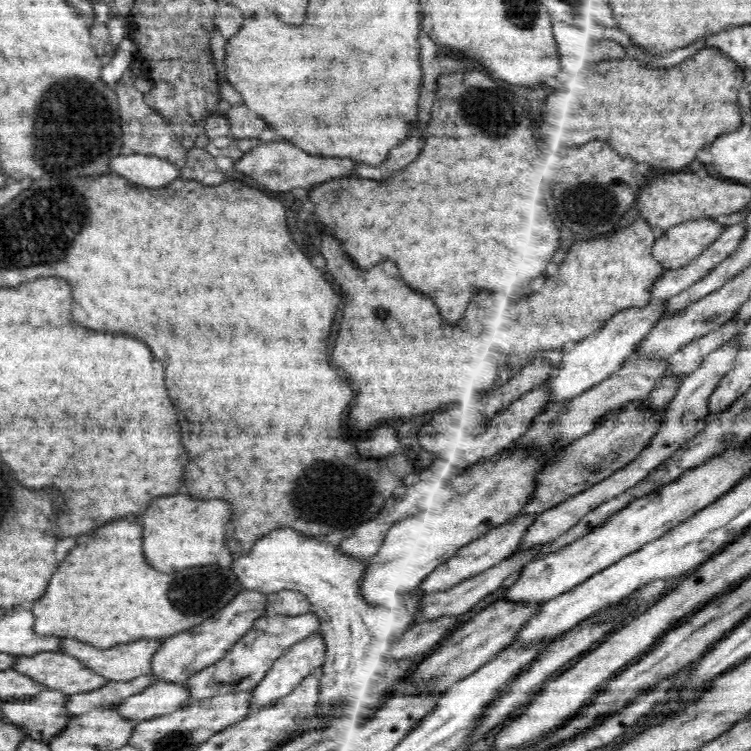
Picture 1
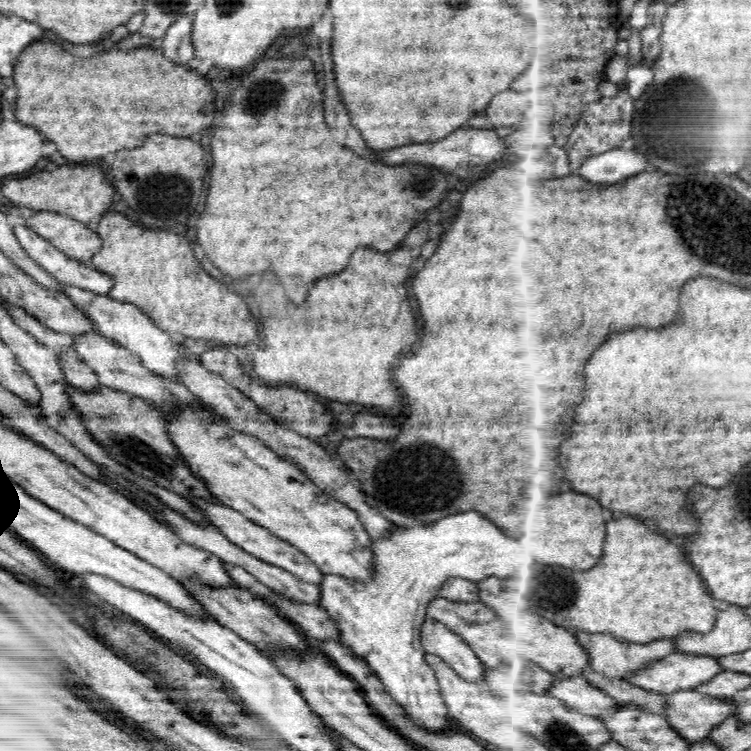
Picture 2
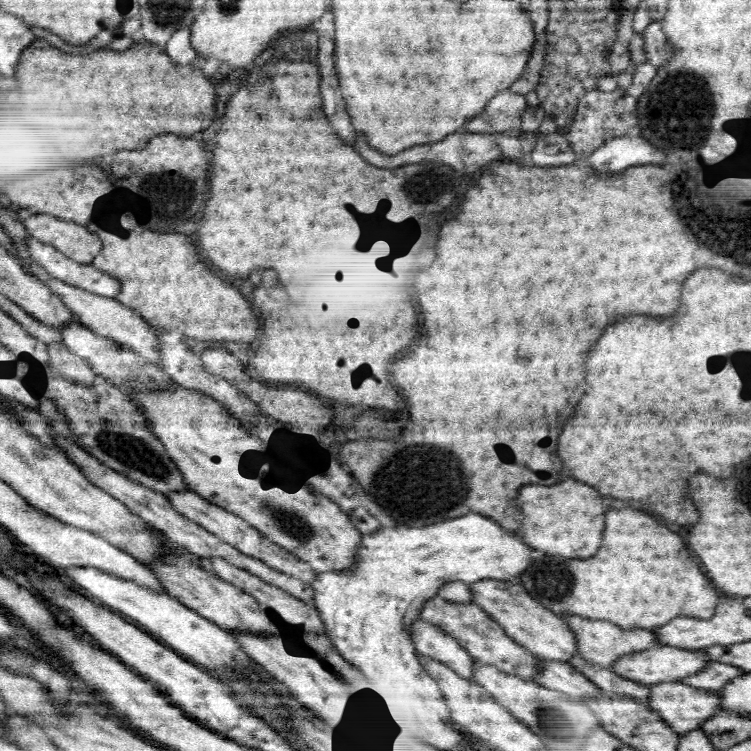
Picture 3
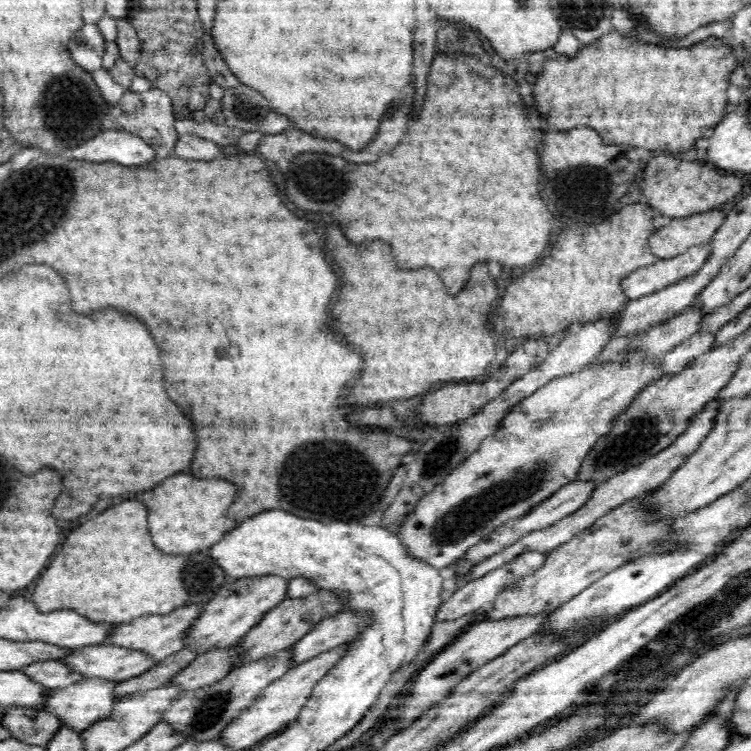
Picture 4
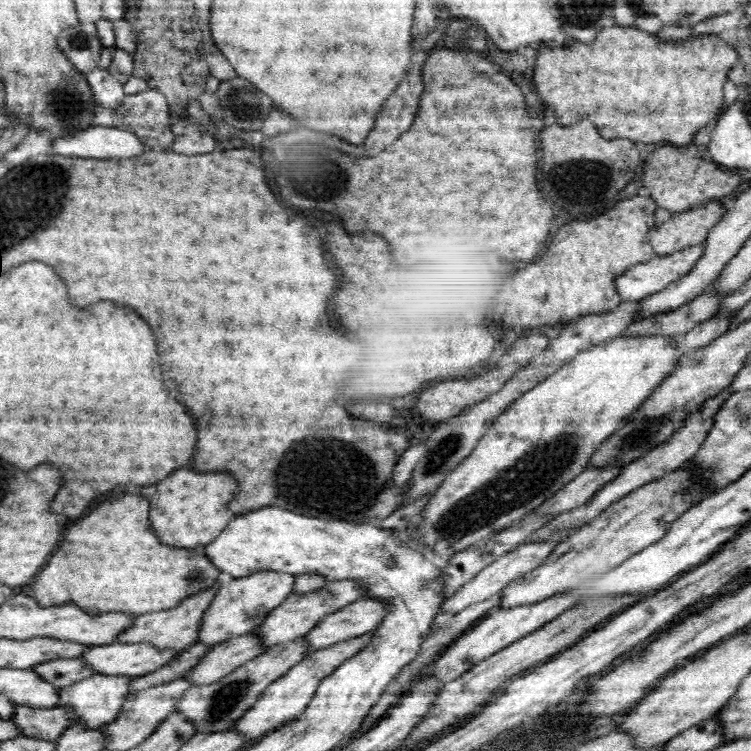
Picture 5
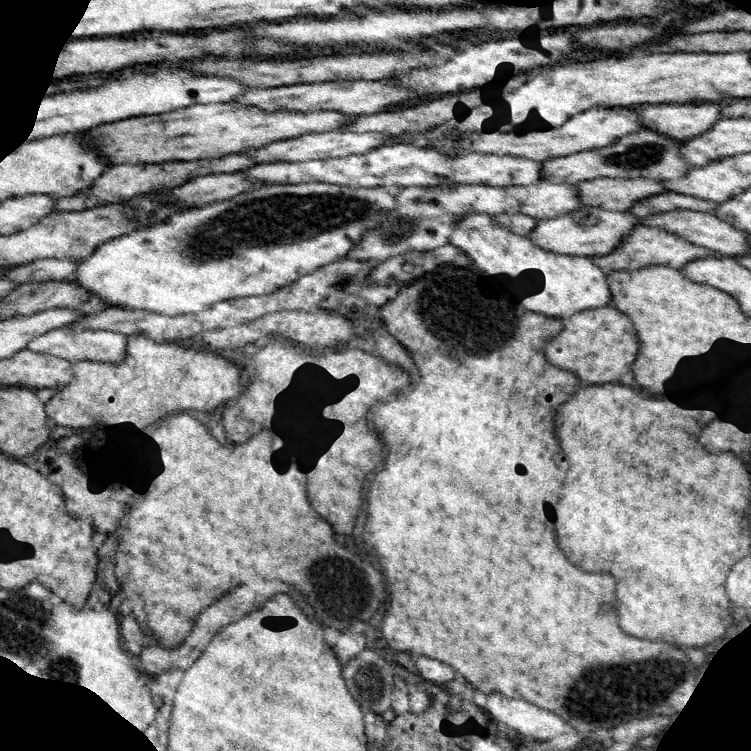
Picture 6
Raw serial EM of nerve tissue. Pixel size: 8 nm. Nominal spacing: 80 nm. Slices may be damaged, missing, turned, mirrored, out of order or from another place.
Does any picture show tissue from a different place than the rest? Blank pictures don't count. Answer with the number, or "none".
none

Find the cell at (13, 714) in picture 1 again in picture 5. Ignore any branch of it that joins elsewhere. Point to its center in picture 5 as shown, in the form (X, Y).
(98, 699)

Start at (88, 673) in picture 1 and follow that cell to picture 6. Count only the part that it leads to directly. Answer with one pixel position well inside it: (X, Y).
(703, 230)

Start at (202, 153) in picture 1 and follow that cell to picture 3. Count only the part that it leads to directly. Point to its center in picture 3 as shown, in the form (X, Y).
(554, 151)

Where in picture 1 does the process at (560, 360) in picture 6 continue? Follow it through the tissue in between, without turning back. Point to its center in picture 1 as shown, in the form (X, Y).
(179, 533)

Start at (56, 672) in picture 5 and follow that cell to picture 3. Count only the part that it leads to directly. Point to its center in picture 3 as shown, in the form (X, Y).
(714, 676)

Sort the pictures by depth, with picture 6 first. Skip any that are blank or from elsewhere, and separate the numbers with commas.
6, 5, 4, 3, 2, 1

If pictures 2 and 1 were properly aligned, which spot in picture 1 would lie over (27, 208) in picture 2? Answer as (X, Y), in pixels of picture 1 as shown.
(724, 210)

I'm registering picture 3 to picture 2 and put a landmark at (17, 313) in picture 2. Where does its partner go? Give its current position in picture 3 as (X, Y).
(17, 319)

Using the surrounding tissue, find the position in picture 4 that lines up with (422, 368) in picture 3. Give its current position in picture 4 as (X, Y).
(328, 368)

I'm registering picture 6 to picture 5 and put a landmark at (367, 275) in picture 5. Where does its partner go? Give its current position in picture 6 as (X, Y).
(338, 469)

